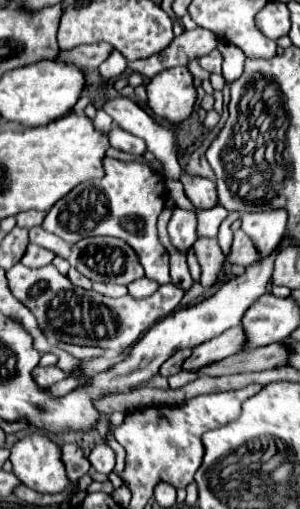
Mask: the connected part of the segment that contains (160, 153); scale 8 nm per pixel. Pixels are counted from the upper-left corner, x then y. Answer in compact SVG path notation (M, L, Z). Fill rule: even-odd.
M127 97L105 99L101 107L107 115L111 115L115 125L145 141L147 151L151 151L163 163L167 179L175 181L181 179L183 169L177 163L177 151L175 151L177 139L169 127L157 125L137 103L133 103Z

